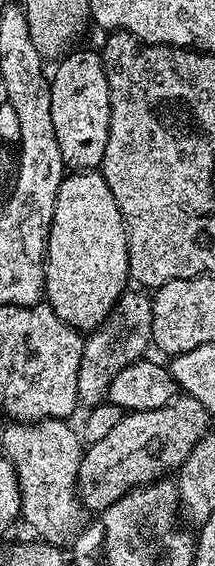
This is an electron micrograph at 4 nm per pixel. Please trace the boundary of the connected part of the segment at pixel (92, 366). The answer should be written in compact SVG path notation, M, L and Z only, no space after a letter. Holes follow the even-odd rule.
M127 288L116 300L112 312L104 321L85 335L80 356L78 377L79 399L98 404L106 398L108 388L116 376L128 364L139 361L146 349L151 349L152 304L151 295L138 288ZM134 289L134 290L133 290ZM142 293L142 294L141 294Z

